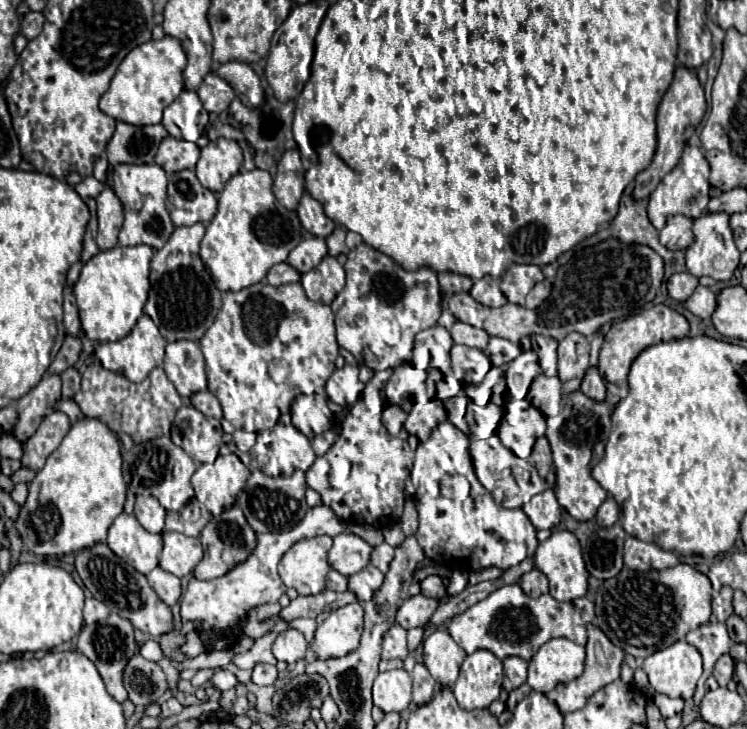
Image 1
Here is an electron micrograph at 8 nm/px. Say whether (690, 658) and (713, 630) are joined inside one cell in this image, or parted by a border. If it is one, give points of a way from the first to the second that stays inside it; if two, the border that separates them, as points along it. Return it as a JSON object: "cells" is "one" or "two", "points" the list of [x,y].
{"cells":"two","points":[[685,639],[689,644],[692,644],[701,653],[704,668],[702,676],[701,678],[699,678],[694,697]]}

